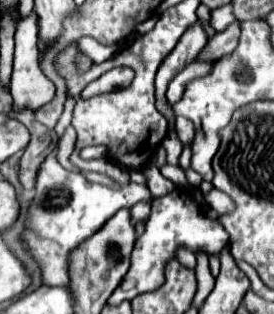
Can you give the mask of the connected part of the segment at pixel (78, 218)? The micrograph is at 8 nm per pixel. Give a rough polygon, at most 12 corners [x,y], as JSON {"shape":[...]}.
{"shape":[[39,169],[23,241],[45,285],[69,283],[69,253],[145,185]]}

